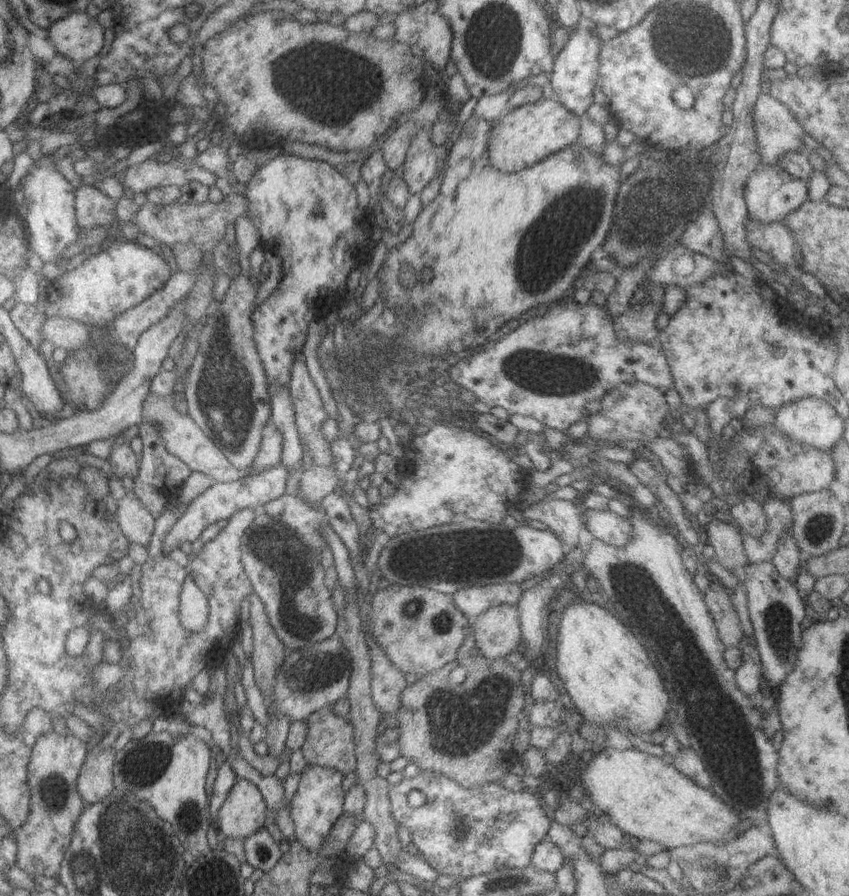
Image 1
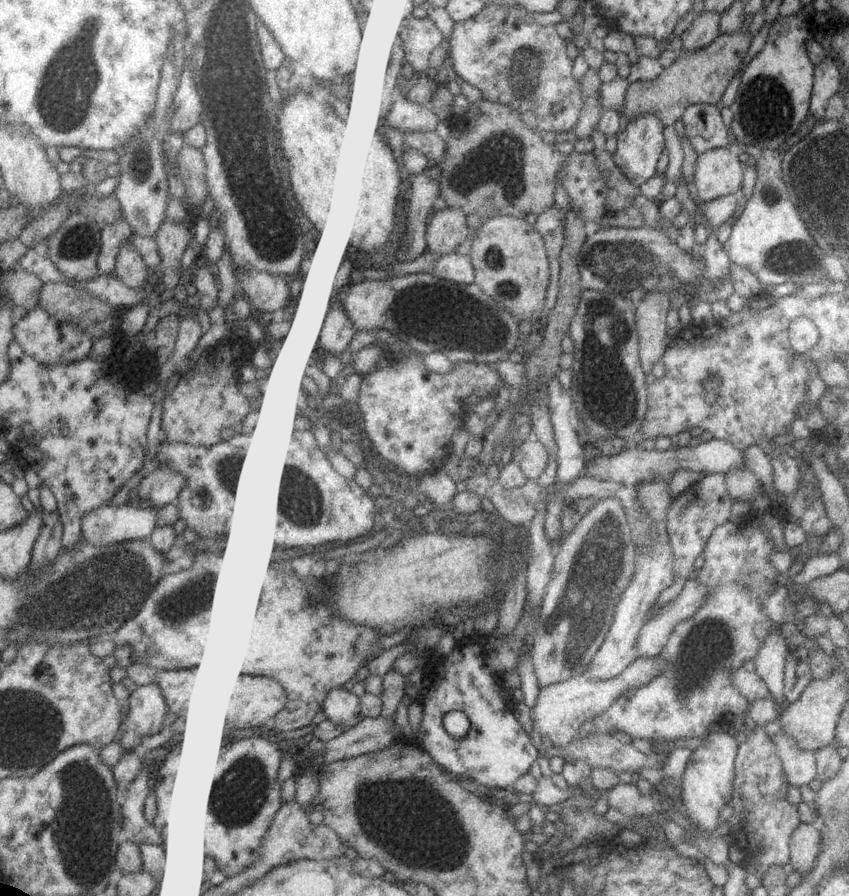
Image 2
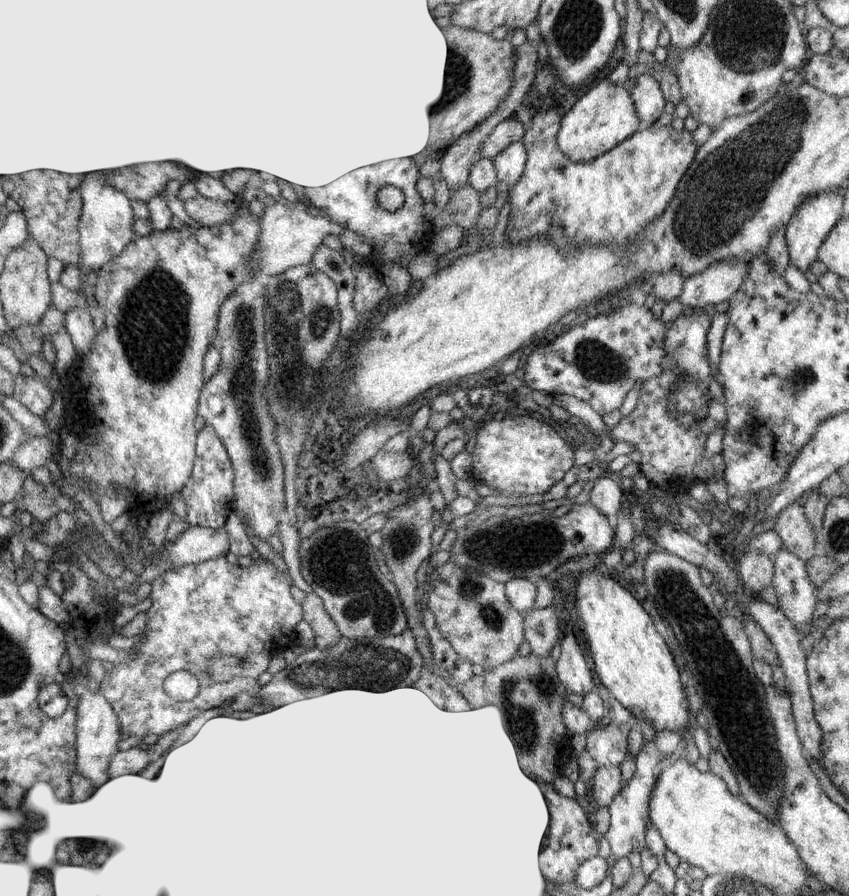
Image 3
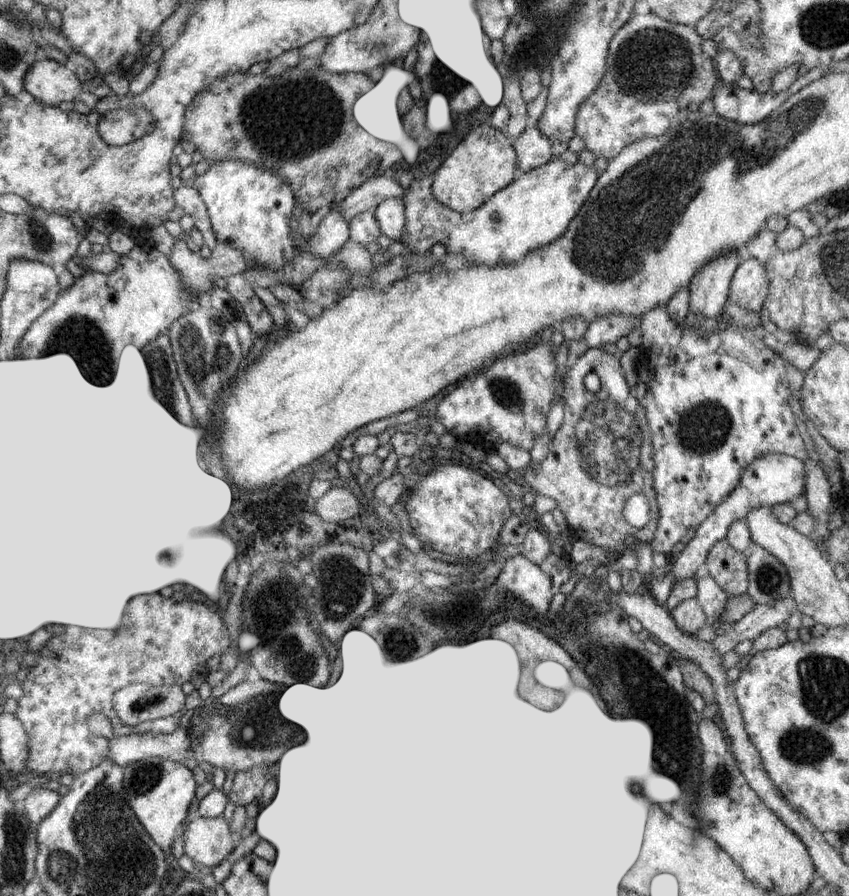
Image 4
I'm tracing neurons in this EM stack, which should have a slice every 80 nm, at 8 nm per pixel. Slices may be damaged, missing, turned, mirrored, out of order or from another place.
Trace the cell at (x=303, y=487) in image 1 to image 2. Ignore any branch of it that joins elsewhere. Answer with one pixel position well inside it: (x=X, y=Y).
(x=532, y=457)

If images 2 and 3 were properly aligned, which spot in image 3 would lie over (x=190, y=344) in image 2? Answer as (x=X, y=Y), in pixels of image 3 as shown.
(x=710, y=467)

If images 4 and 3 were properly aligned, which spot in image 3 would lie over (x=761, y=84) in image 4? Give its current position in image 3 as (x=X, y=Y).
(x=848, y=52)

